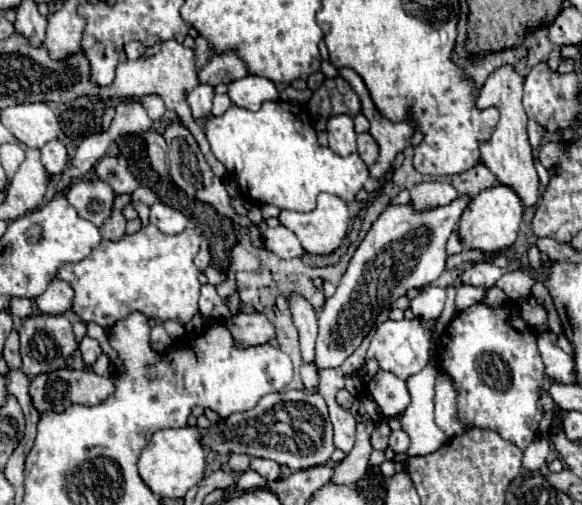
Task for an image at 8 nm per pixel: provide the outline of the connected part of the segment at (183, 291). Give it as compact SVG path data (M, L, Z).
M149 223L133 235L125 233L119 241L103 239L83 261L73 265L63 265L57 273L57 279L67 281L75 291L71 311L79 315L81 321L93 321L107 329L115 325L115 321L121 321L131 313L143 313L149 319L157 319L157 321L173 319L185 325L199 309L197 301L199 301L199 289L201 289L201 283L199 283L201 271L193 265L193 257L197 255L199 245L201 245L201 235L191 227L177 235L165 235L155 225Z

